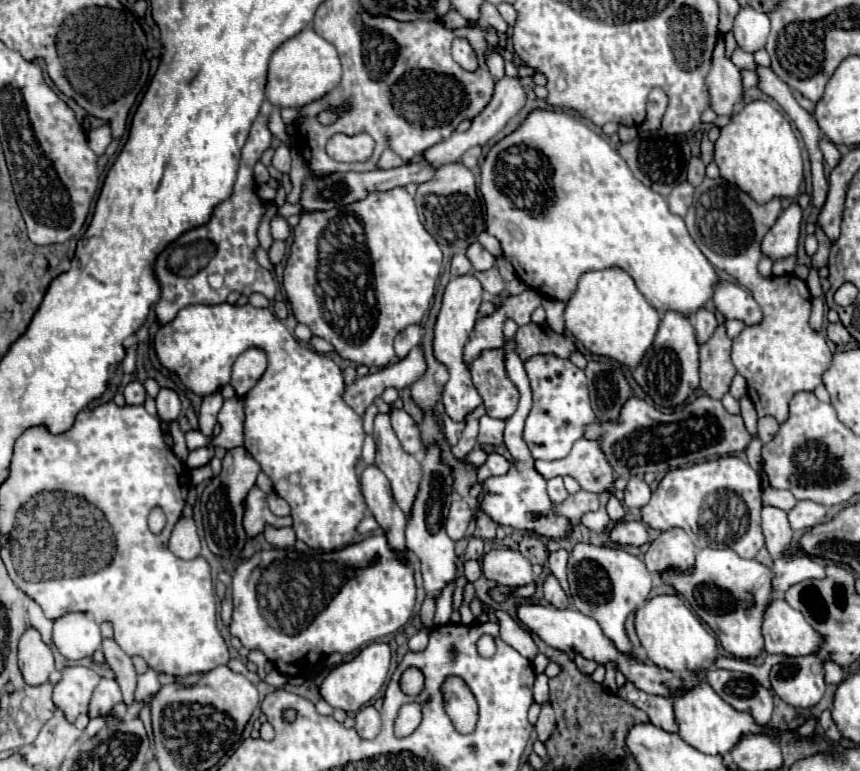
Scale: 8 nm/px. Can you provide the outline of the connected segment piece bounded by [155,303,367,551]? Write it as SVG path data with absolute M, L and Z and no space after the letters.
M221 303L221 305L193 305L193 307L185 307L177 313L177 317L163 325L157 335L155 335L155 351L157 351L157 357L159 361L169 369L169 371L175 371L179 375L179 379L197 395L205 397L205 395L211 395L211 393L217 393L221 391L223 385L229 383L231 379L231 367L233 367L233 361L237 359L237 355L241 355L241 349L249 349L249 347L259 347L267 353L267 359L269 359L269 365L265 369L265 375L261 375L261 379L257 381L255 387L251 387L244 396L244 439L245 449L253 455L253 459L261 465L261 471L265 475L269 475L269 479L273 481L273 487L275 491L291 505L291 517L295 519L293 523L293 529L297 533L297 539L305 541L311 549L321 549L321 551L335 551L339 547L345 547L353 541L357 541L357 525L359 521L363 519L365 511L367 511L367 505L365 505L365 499L361 495L361 489L359 489L359 479L357 479L357 463L361 459L361 447L363 447L363 439L365 439L365 433L363 433L363 419L359 415L355 415L355 411L343 401L343 377L341 377L341 369L333 363L333 359L329 359L327 355L323 353L317 353L305 345L299 345L299 341L287 331L287 327L273 315L273 311L269 309L257 309L257 307L251 307L249 303L239 307L239 305L231 305L231 303Z

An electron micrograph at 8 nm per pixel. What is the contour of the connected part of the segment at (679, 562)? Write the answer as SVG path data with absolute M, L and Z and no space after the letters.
M673 527L669 531L663 531L645 553L645 565L649 573L659 575L661 571L675 567L681 571L691 571L695 563L697 547L693 545L691 537L679 529Z

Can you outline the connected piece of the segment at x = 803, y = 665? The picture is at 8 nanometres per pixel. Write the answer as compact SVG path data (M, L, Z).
M815 655L787 657L783 663L773 665L771 685L775 695L793 707L813 707L825 693L823 663Z

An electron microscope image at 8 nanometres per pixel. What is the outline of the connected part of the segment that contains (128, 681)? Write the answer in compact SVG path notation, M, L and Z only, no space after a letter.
M113 639L103 641L103 653L105 653L109 667L113 669L115 677L117 677L121 691L123 691L123 703L127 707L133 705L135 687L137 687L137 673L135 673L135 667L131 663L131 657Z

